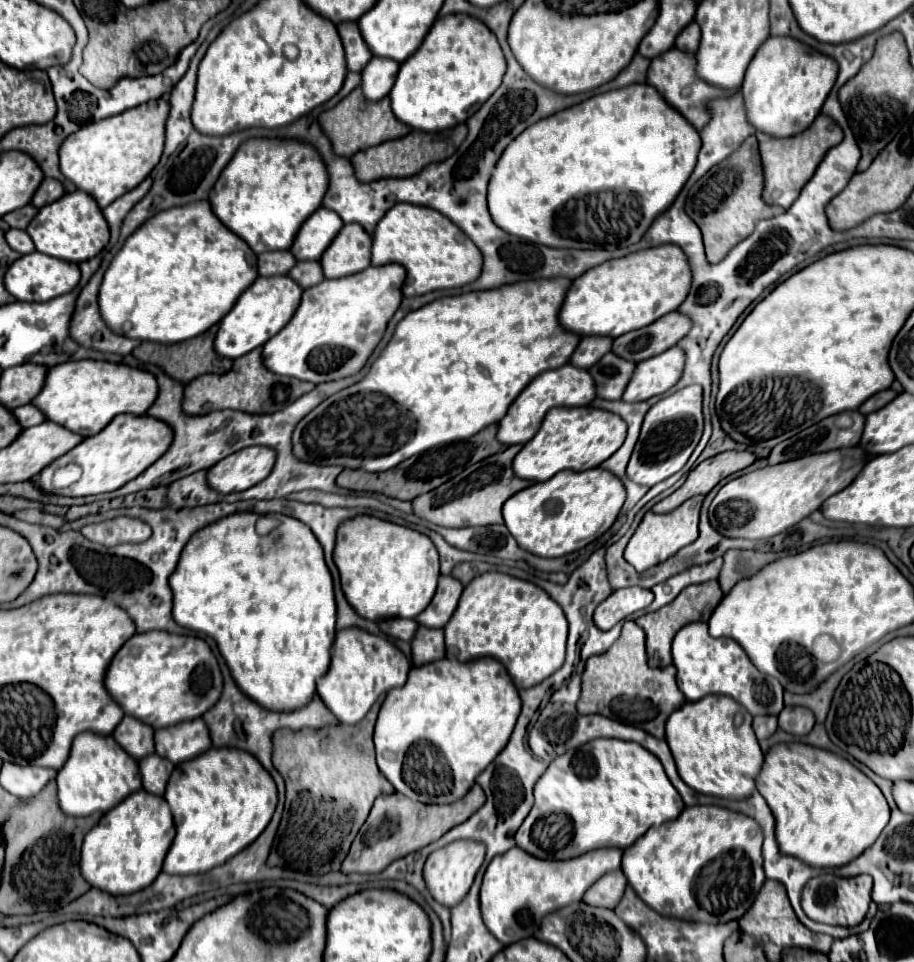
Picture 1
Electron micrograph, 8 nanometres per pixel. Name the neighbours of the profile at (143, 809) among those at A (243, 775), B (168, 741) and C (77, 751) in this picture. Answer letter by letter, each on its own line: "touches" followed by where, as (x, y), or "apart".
A: touches (174, 827)
B: apart
C: touches (122, 800)

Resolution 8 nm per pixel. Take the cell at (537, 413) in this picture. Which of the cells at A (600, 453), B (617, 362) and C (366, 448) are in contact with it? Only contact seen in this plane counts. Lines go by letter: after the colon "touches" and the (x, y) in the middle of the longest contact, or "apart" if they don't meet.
A: touches (547, 412)
B: touches (594, 382)
C: touches (528, 384)

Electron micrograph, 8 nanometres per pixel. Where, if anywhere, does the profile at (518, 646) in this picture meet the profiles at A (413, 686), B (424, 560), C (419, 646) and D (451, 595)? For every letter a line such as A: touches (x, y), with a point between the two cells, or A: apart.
A: touches (490, 657)
B: apart
C: touches (444, 642)
D: touches (455, 607)

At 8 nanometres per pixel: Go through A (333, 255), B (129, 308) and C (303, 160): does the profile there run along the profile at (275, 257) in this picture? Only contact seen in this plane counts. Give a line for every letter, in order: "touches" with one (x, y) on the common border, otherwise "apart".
A: apart
B: touches (257, 265)
C: touches (272, 250)

